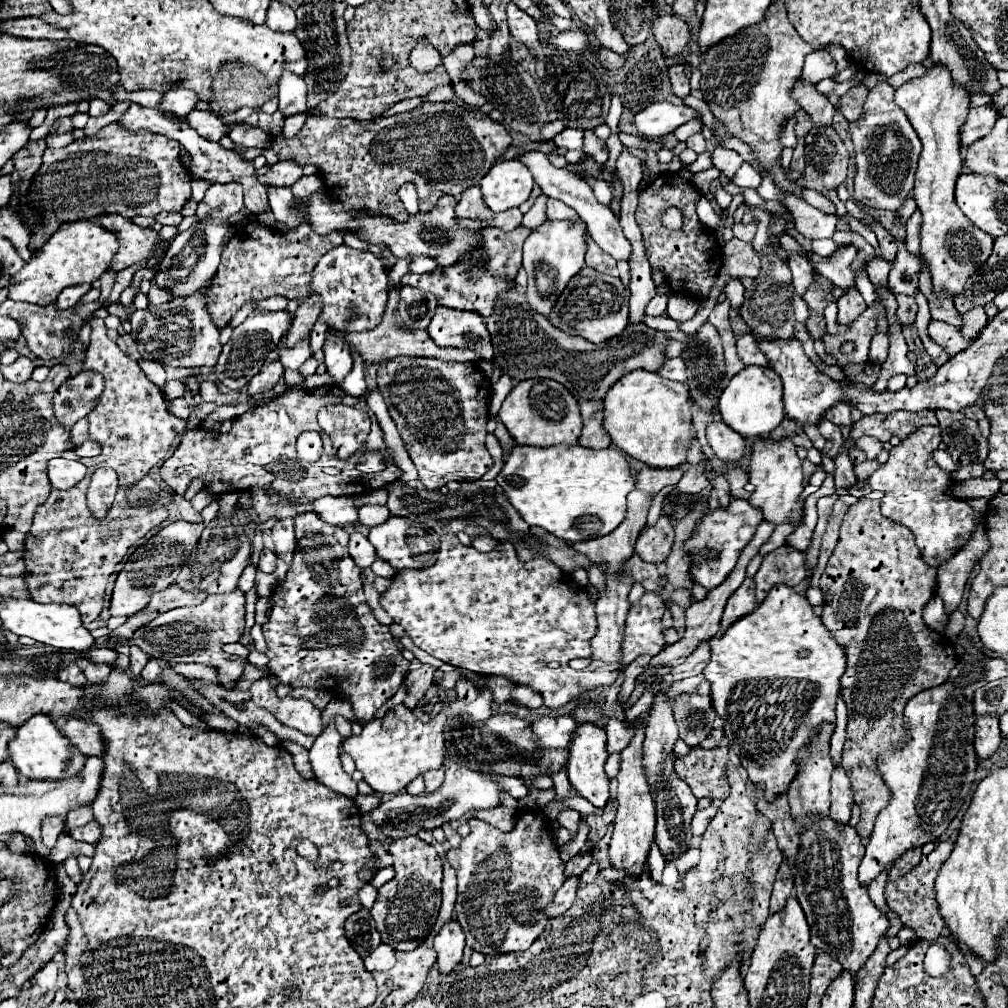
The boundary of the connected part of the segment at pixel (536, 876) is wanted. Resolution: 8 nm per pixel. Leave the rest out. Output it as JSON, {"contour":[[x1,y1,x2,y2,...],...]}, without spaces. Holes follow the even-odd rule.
{"contour":[[538,808,538,810,518,812,516,826,510,832,502,832,502,830,494,828,492,824,478,820,478,818,470,818,470,820,466,820,466,824,470,826,468,838,464,838,456,850,448,852,448,862,452,864,452,868,456,870,456,876,458,876,456,918,462,924,462,930,466,934,466,944,476,952,490,954,490,956,528,950,532,946,532,942,550,924,550,918,546,918,546,906,554,900,556,890,566,880,564,862,554,844,550,820],[522,890,534,890,534,898,514,898,514,894,522,892]]}

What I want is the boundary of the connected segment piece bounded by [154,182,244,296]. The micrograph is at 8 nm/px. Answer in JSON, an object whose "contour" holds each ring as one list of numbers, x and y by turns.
{"contour":[[214,182,206,190,204,200,198,204,198,210,194,214,196,216,194,224,172,240,172,244,166,252,166,258,160,264,160,272,154,278,154,284,162,286,162,288,170,288,174,292,174,296,186,296,190,292,204,288,206,282,216,274,218,264,220,264,220,254,222,254,226,242,234,234,234,226,228,222,228,218,232,214,240,212,242,208,244,208,242,186,238,182,226,182,226,184]]}

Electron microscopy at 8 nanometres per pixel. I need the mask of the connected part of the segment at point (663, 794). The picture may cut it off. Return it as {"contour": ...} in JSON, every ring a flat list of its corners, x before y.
{"contour":[[670,754,670,758,666,758,666,774,662,774,662,790,658,790,658,794,654,796,654,800,656,800,656,842,664,856,668,852,678,854,678,852,690,848,690,844,692,844,690,820,696,812,696,802,698,802,696,796,692,794,690,786,686,786,686,782,682,782,682,778,678,778,678,774,674,770,674,760,676,760,674,754]]}

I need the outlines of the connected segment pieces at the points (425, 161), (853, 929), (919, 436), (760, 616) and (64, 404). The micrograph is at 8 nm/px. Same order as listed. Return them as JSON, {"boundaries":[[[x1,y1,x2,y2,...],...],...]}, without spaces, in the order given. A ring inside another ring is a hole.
{"boundaries":[[[424,102,422,106,402,112,388,118,376,118,374,122,354,122,350,118,338,120,338,118,326,118,324,114,310,114,302,130,286,138,284,134,272,136,272,150,278,154,280,160,292,160,300,166,316,166,320,176,324,178,324,190,326,194,344,206,348,212,380,212,394,220,404,222,408,218,408,212,404,204,398,200,396,192,402,184,412,182,418,190,418,202,420,212,430,212,438,198,450,194,458,196,468,186,480,184,484,174,490,170,492,162,500,158,506,148,512,144,510,134,506,128,498,122,494,122,488,114,482,112,468,112,452,102]],[[820,816,800,830,800,848,794,862,794,896,810,924,812,944,836,958,842,968,856,974,874,952,878,938,888,930,888,918,870,900,866,886,858,882,858,866,864,858,864,842,854,826,840,826,830,816]],[[920,426,914,434,910,434,906,440,900,442,900,446,894,446,889,451,889,458,886,464,882,465,872,476,868,478,869,485,874,490,886,492,884,498,880,500,882,504,882,514,894,522,900,522,908,526,916,538,916,546,920,548,924,560,928,564,940,564,948,560,954,552,960,550,960,546,970,538,974,530,974,514,972,508,964,500,954,500,944,494,944,490,950,488,950,474,941,469,934,460,932,452,940,444,940,428,936,426]],[[774,586,768,596,762,600,762,604,758,604,758,608,742,618,738,618,738,622,730,624,730,628,726,632,722,632,720,636,714,636,708,640,708,646,710,646,710,662,706,664,704,668,704,678,712,684,712,702,716,706,718,712,730,712,728,718,724,718,724,736,730,740,730,750,740,758,742,766,746,768,748,772,748,778,752,782,760,782,764,784,764,790,766,790,766,798,768,800,774,800,778,794,786,792,788,790,788,784,792,782,792,778,796,776,796,754,798,750,810,742,810,736,816,734,816,728,822,724,822,722,834,722,836,716,834,716,834,708,836,708,836,698,838,698,838,692,840,692,840,676,844,674,844,668,846,668,846,656,844,656,844,650,842,646,832,638,832,634,826,630,826,626,820,622,820,618,814,614,812,610,812,604,806,600,804,594,798,594,794,588,790,586],[800,650,808,650,810,656,808,658,798,658,798,652]],[[80,372,78,376,68,378,54,394,54,414,66,430,72,430,72,426,92,410,100,394,102,376]]]}

